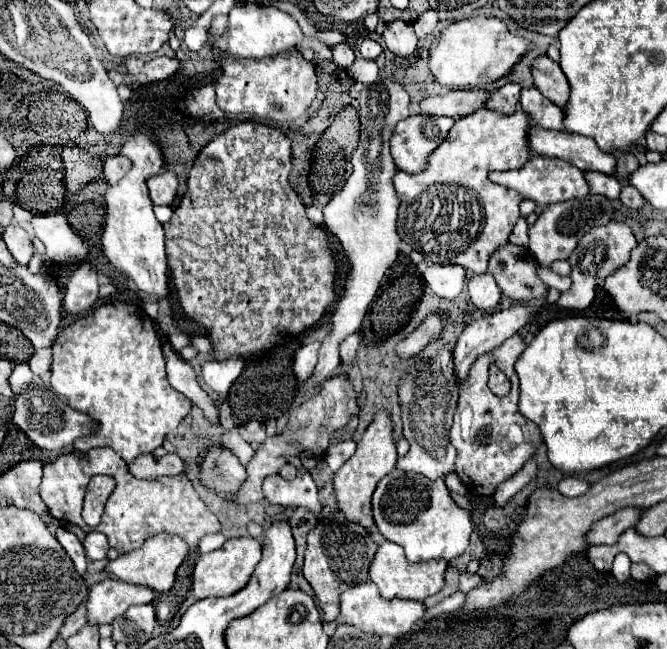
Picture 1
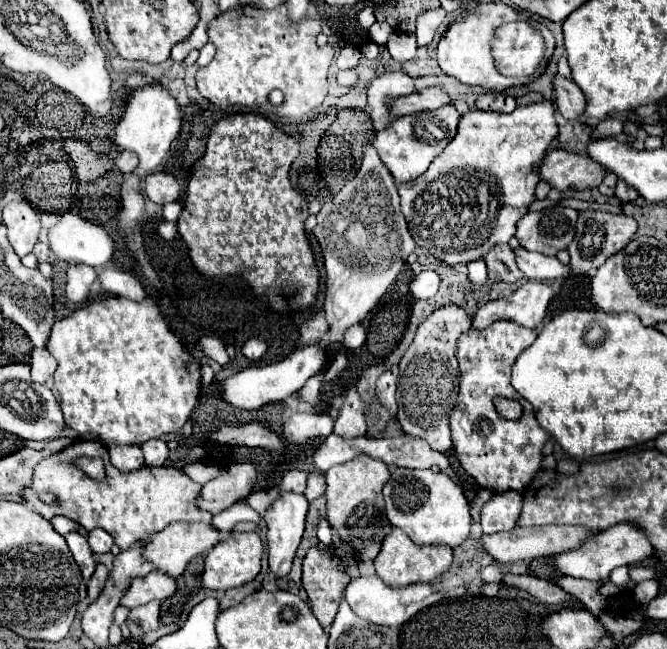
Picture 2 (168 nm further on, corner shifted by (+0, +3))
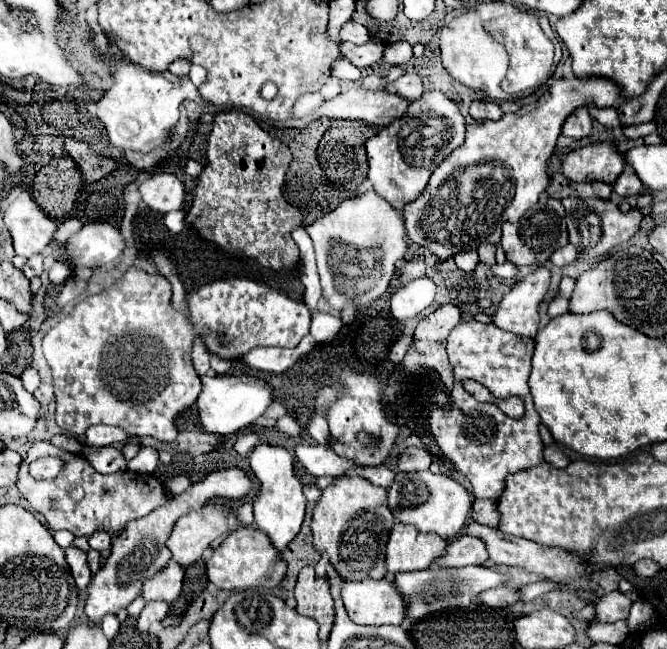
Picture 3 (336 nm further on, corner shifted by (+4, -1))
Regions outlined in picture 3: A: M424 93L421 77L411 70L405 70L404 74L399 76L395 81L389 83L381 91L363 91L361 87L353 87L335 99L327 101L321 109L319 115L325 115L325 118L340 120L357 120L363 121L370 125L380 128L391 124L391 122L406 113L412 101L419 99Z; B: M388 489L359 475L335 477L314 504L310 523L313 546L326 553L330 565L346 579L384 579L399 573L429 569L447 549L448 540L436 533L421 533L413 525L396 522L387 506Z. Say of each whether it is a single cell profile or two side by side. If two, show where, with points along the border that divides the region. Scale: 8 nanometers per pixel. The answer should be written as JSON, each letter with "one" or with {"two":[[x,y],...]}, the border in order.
{"A":{"two":[[383,90],[403,96],[411,101]]},"B":{"two":[[396,522],[391,527],[385,545],[384,565],[387,574]]}}

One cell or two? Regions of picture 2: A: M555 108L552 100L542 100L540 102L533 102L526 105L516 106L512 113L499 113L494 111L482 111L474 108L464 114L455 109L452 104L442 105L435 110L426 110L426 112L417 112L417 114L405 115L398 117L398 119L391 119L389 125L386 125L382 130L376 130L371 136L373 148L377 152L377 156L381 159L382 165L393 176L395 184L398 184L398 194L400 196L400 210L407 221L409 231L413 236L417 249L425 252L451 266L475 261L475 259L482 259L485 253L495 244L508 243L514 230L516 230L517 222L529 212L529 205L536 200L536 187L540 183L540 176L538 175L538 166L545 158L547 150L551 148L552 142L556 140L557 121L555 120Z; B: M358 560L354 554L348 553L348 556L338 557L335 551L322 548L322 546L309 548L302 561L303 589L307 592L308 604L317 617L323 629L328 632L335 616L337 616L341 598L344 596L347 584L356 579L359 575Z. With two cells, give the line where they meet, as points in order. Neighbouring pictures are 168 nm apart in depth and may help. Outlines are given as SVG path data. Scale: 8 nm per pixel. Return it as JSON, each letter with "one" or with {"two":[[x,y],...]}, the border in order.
{"A":{"two":[[462,114],[459,117],[454,137],[428,165],[426,171],[414,180],[398,184]]},"B":"one"}

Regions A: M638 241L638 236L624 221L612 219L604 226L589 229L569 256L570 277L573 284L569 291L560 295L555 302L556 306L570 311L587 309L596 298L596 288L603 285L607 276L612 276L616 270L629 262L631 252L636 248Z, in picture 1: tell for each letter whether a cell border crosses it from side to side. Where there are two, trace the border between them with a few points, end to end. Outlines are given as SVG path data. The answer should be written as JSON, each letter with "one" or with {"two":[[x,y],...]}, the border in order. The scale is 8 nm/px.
{"A":"one"}

